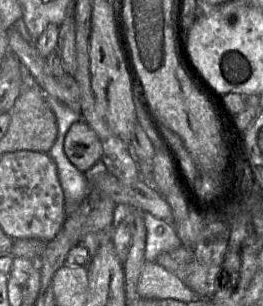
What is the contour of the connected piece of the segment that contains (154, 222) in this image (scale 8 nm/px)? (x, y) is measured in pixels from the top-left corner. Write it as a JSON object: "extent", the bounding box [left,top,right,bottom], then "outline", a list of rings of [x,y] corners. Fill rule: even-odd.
{"extent":[144,212,181,261],"outline":[[[144,212],[146,240],[144,260],[156,261],[162,252],[170,252],[181,245],[172,222],[156,218],[149,212]]]}

